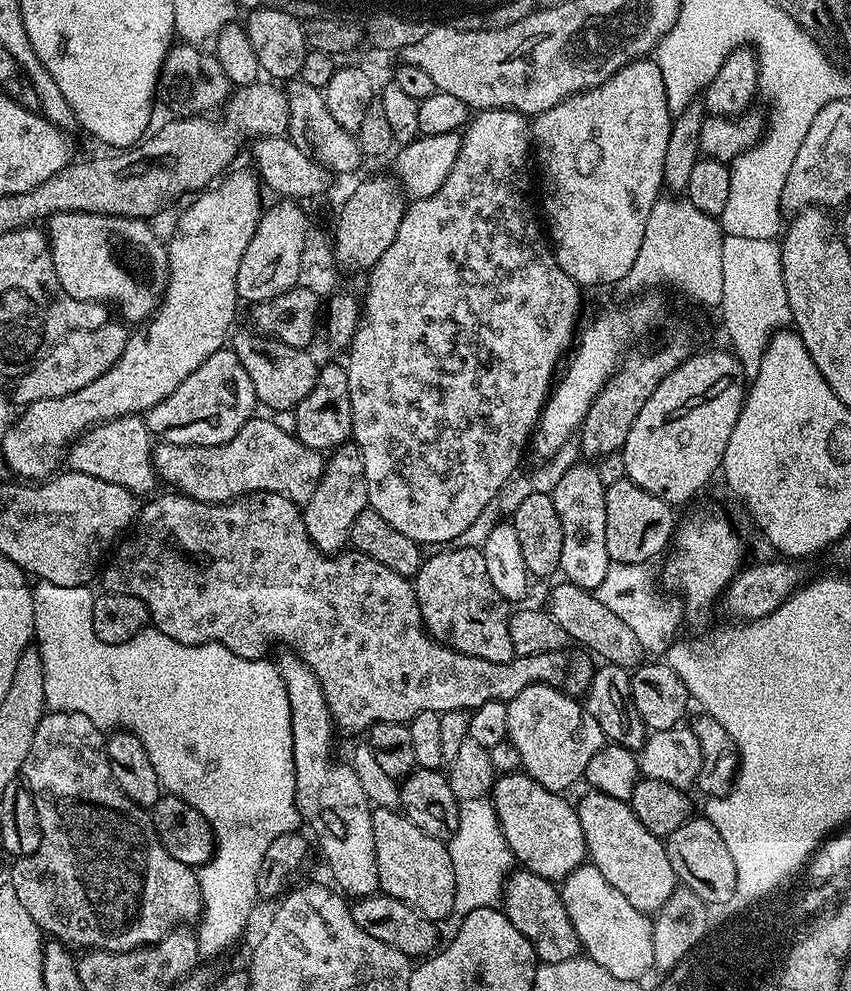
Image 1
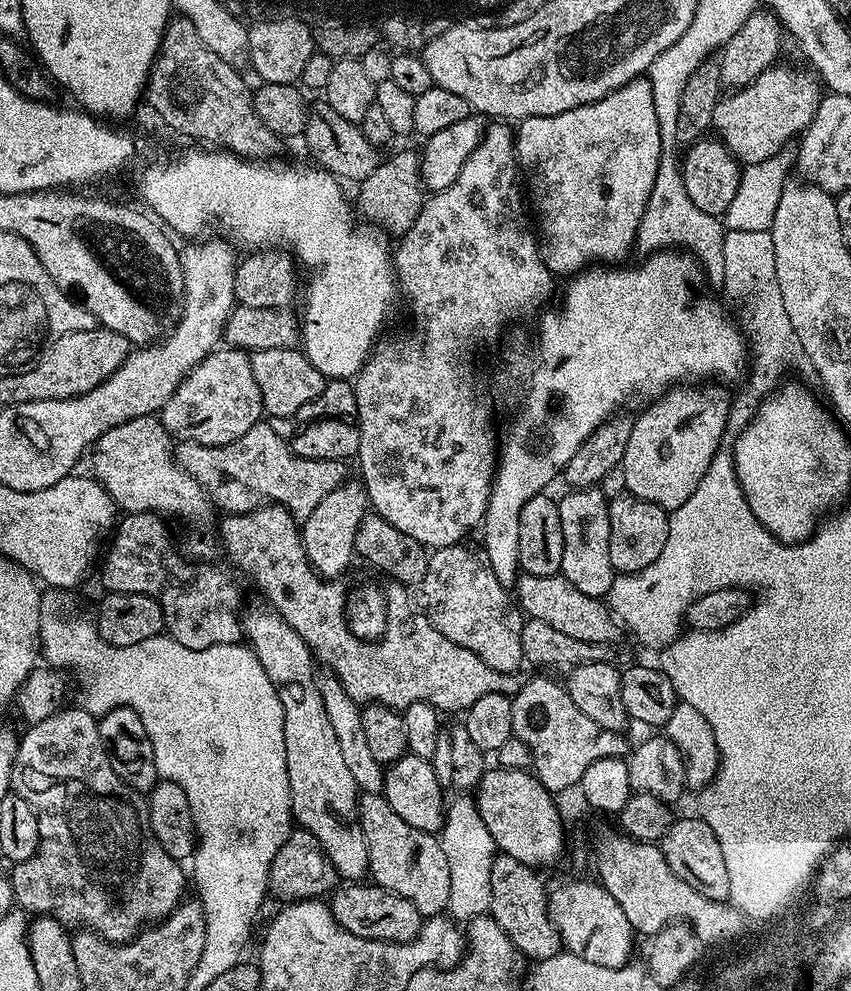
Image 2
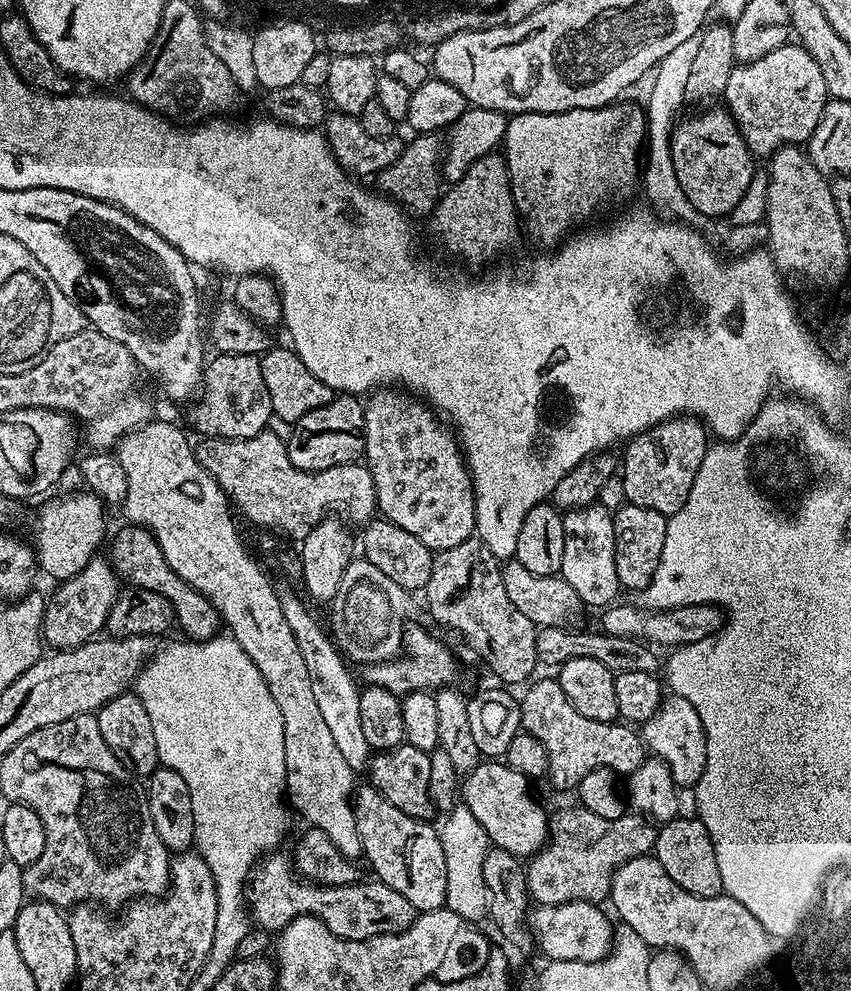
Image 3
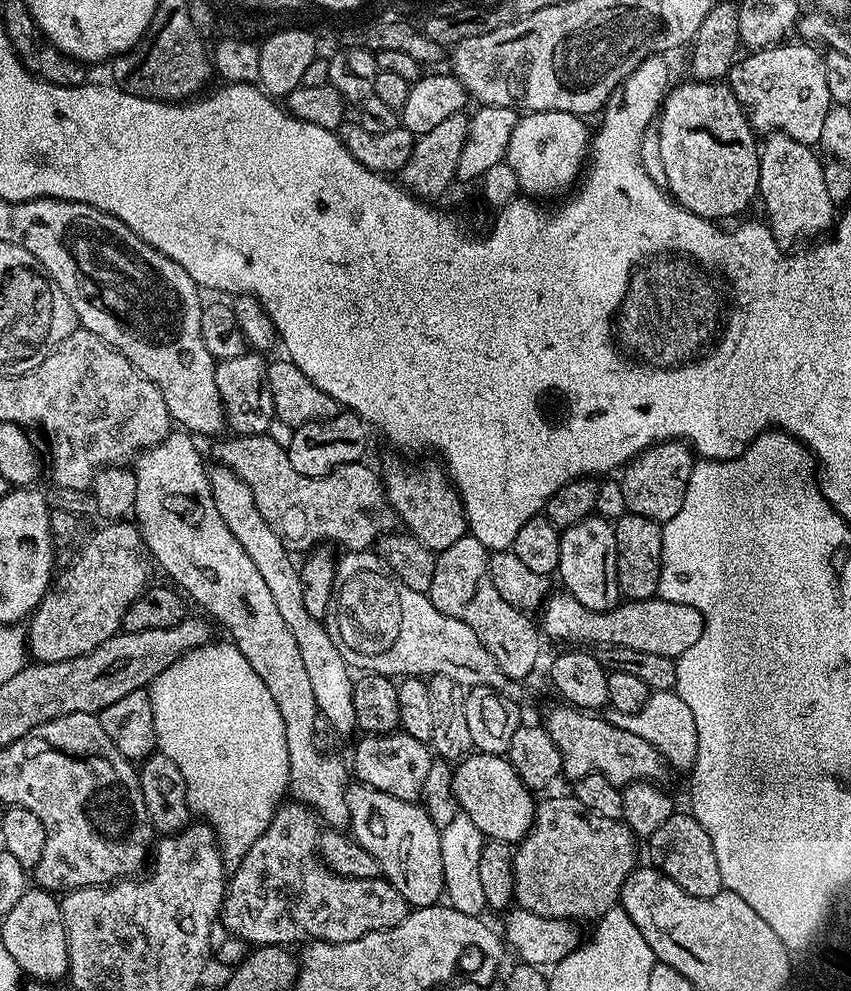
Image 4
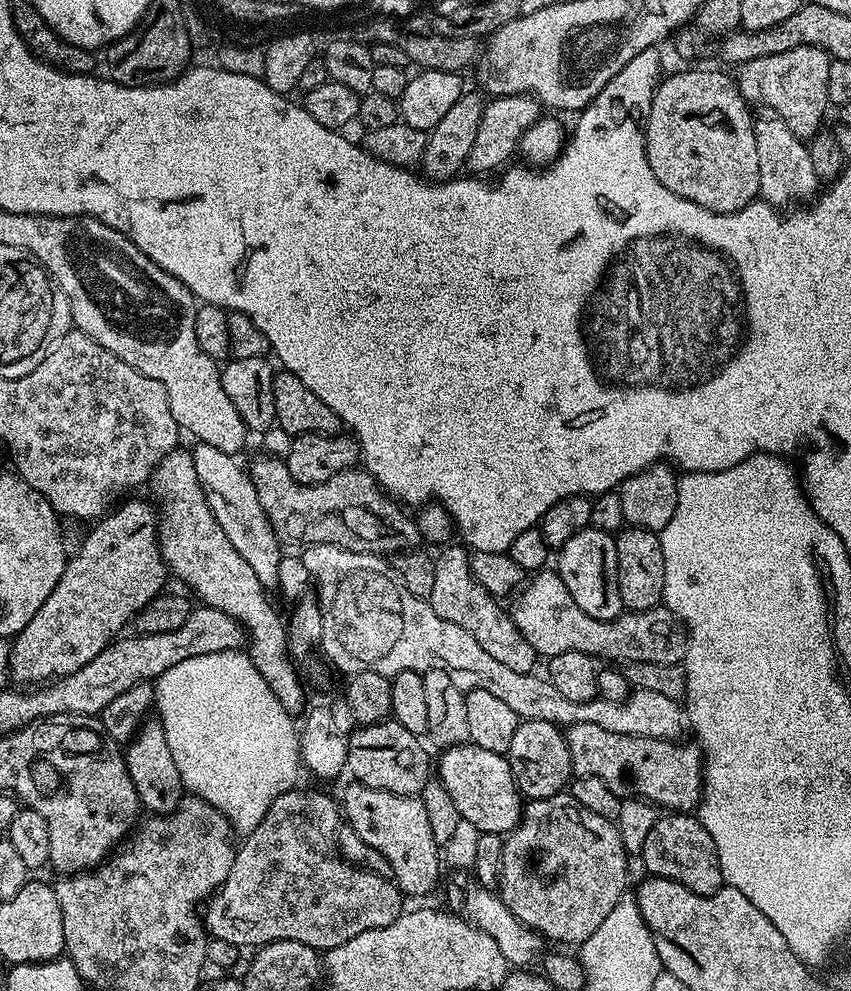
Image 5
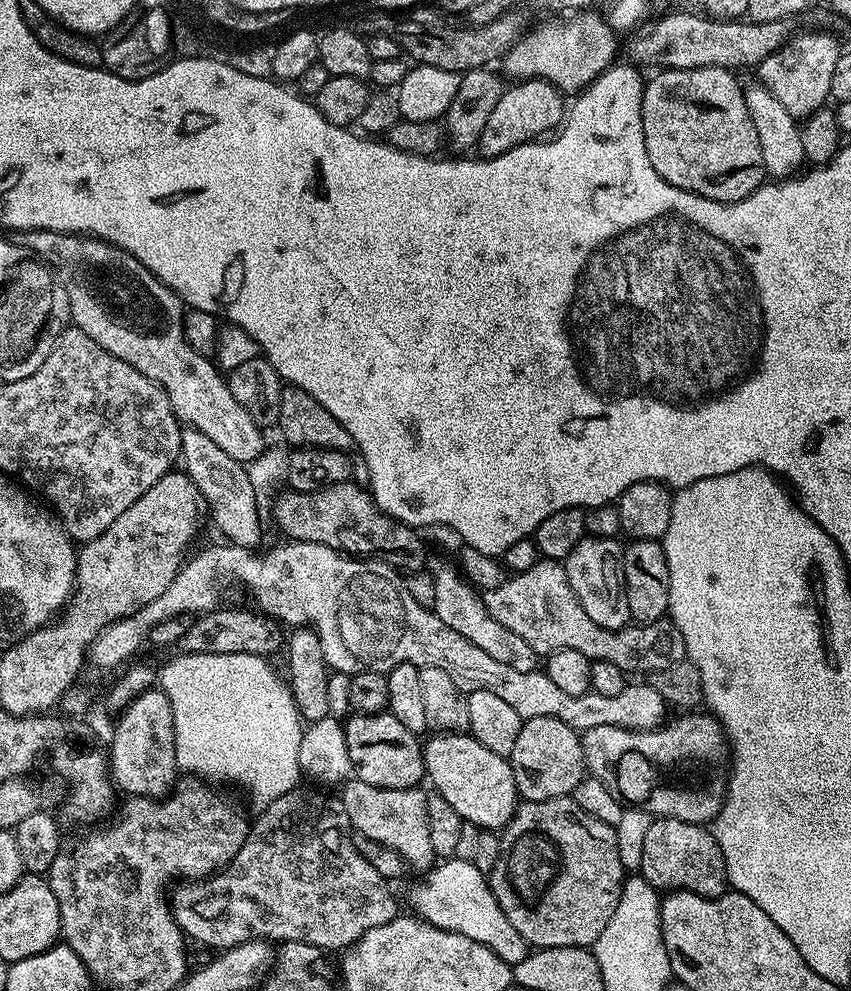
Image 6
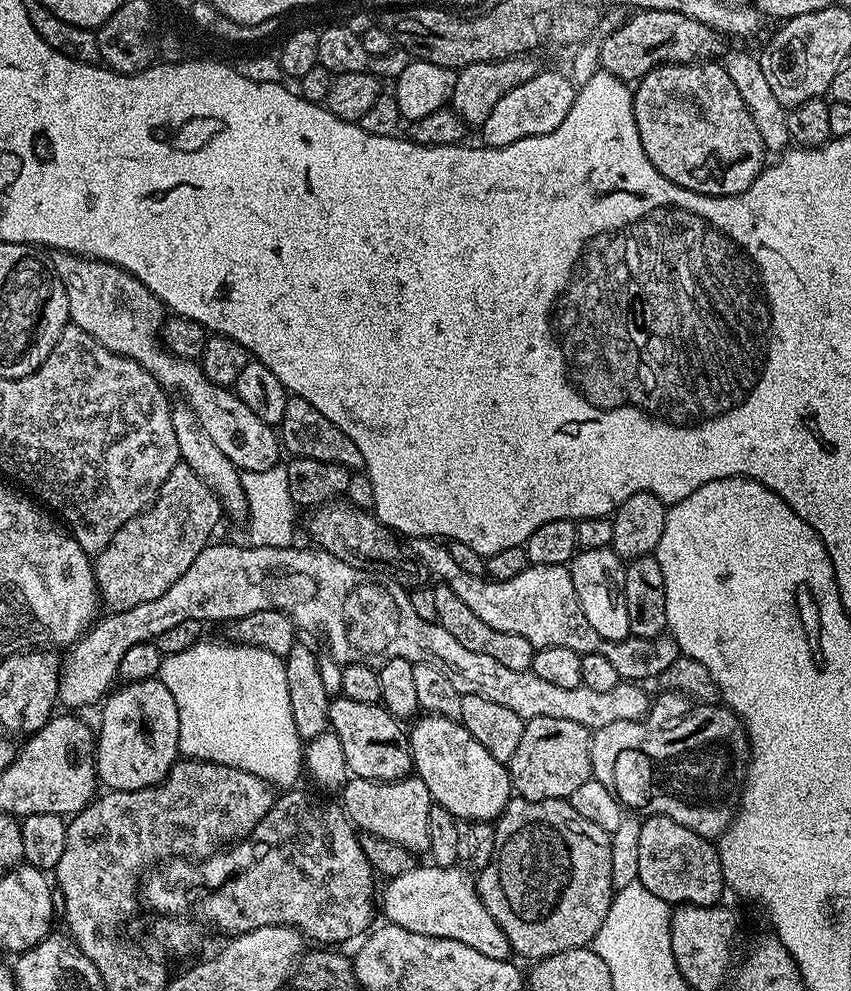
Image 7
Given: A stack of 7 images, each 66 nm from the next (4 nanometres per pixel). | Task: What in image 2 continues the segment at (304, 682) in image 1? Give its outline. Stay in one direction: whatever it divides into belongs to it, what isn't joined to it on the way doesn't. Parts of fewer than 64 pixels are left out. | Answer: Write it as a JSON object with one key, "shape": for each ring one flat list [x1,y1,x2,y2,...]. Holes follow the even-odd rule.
{"shape":[[259,603,243,613,242,632,258,662,262,662,262,670,266,670,270,682,274,682,278,702,282,702,286,774,292,787,295,823,318,838,333,873,337,872,344,882,363,881,369,875,368,843,360,821,358,789,342,758,334,725,326,714,319,693,318,673,312,669,314,657,275,608]]}

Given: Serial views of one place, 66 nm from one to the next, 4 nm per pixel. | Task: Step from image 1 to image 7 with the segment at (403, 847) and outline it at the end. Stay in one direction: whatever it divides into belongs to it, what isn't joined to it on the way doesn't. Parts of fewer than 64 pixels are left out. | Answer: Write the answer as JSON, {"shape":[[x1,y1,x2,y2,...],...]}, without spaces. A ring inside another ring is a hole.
{"shape":[[409,774,403,780,349,779,342,789,342,807,361,833,389,839,415,854,427,853,430,846,430,806,434,803,426,782]]}

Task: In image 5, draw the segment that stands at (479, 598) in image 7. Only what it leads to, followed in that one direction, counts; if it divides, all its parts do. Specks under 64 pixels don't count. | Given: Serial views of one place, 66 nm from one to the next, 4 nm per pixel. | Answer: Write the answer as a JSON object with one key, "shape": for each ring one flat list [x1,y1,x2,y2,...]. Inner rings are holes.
{"shape":[[555,570,535,573,515,593,515,598,512,608,510,604,512,621,518,626,522,638,530,642,540,658,581,652,620,666,634,662,680,664,688,649,688,633,681,620,669,608,657,606,645,612,625,610,613,620,590,618,590,614,586,614,586,610,582,610,582,606,570,598,566,582,562,582,559,572]]}

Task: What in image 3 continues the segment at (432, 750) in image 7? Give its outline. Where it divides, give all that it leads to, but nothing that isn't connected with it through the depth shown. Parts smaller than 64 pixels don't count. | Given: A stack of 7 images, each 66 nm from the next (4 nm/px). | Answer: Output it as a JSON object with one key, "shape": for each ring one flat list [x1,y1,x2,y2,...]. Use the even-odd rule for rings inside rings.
{"shape":[[482,762,462,780,462,803,468,807,470,814,474,814,474,818,478,818,478,822,482,822,482,830,486,830,489,841,517,858,535,856,548,839,549,813,544,813,543,806,532,797,528,784,529,777,518,774,518,770,511,768,507,762]]}

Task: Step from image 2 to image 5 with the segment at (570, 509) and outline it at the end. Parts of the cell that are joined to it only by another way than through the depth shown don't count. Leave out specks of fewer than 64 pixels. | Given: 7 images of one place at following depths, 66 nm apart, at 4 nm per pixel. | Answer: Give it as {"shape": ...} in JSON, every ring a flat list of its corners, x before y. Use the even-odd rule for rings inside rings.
{"shape":[[591,526,578,530,570,542,558,550,560,556,554,560,555,571,559,572,570,598,590,614,590,618,613,620,625,611,624,603,618,594,618,554,616,553,616,536]]}

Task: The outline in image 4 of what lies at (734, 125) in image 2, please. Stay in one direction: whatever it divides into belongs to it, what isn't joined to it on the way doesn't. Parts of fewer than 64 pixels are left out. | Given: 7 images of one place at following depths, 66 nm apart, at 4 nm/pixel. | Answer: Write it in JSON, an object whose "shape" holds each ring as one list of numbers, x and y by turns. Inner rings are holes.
{"shape":[[781,42,771,48,761,48,759,50,749,51,748,56,741,55,739,59,733,63,732,69,728,71,726,83,732,89,733,94,738,98,738,102,742,106,742,110,748,115,748,122,753,129,760,134,771,134,773,132,784,132,790,138,794,138,798,142,809,146,820,144,822,138,822,126,826,126,826,114,834,106,832,95,830,94,830,85,826,82,826,66,824,65,824,56,816,53,817,49,807,42,795,42,796,44,788,44,789,42]]}

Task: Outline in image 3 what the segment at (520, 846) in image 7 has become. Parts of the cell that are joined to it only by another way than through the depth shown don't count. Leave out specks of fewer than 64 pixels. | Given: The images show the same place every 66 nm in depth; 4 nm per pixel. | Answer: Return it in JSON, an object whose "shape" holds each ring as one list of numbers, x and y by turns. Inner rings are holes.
{"shape":[[579,806,564,808,557,816,553,815,548,822,548,839,540,847,539,852,526,864,528,877,528,894,537,905,561,904,575,900,604,902,612,891,612,874,620,864,630,858,649,855,656,846,658,828,639,814,626,814,622,818,598,818,598,814,590,814,590,810]]}

